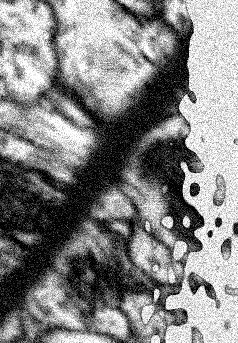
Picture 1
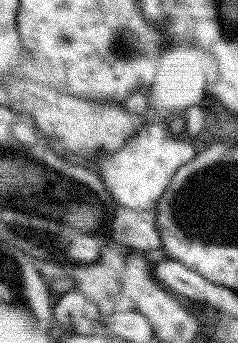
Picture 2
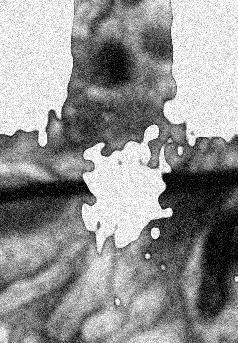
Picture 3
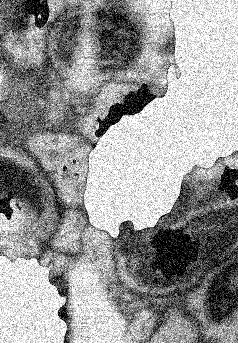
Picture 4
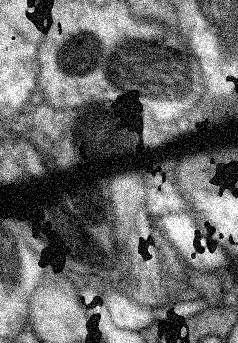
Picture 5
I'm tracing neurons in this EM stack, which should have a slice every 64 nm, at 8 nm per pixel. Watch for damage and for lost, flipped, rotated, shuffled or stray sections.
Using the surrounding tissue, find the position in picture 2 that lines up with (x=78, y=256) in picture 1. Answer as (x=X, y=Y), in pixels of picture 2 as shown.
(x=101, y=274)

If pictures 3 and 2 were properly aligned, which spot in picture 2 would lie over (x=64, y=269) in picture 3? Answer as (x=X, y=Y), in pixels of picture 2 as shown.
(x=174, y=275)

